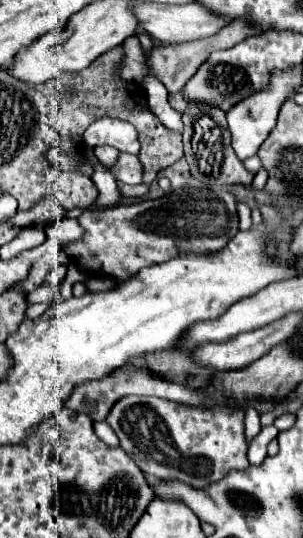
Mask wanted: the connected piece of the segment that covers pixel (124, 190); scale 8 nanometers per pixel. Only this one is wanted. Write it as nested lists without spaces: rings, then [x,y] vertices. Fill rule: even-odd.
[[[118,181],[118,191],[124,195],[124,197],[142,197],[148,193],[148,185],[146,183],[140,183],[140,185],[126,185],[126,183],[120,183]]]

